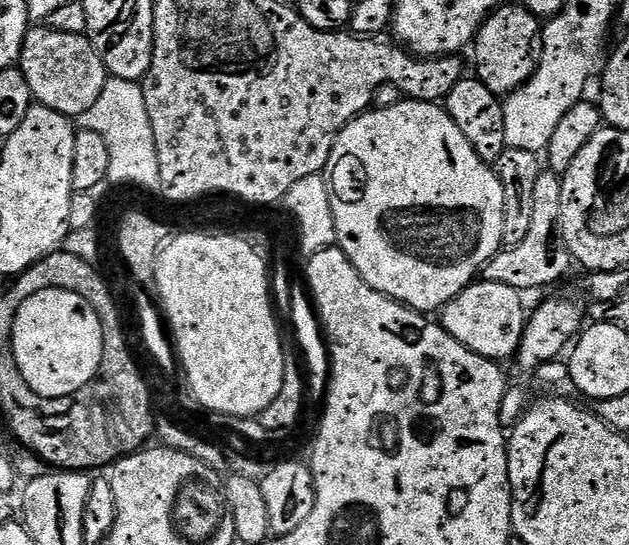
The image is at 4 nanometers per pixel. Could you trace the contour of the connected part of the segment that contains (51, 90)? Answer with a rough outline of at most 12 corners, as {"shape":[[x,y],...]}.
{"shape":[[33,28],[35,102],[77,119],[108,87],[89,36]]}

